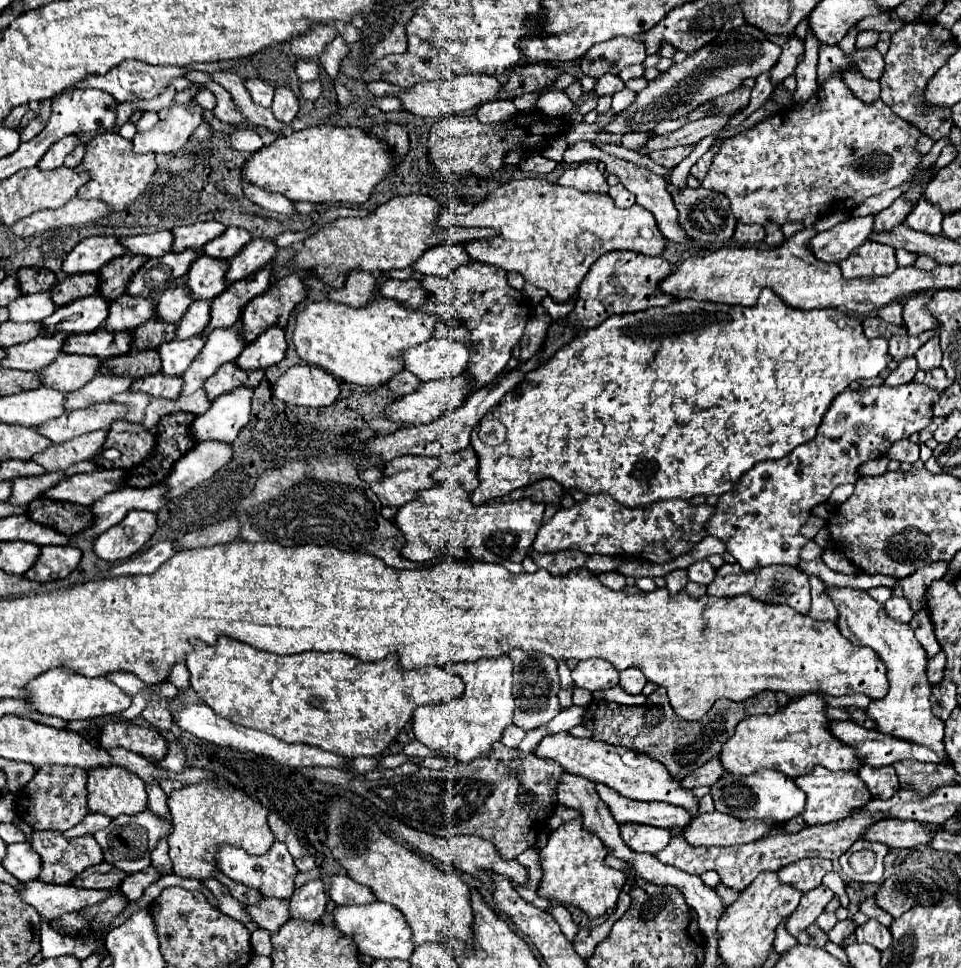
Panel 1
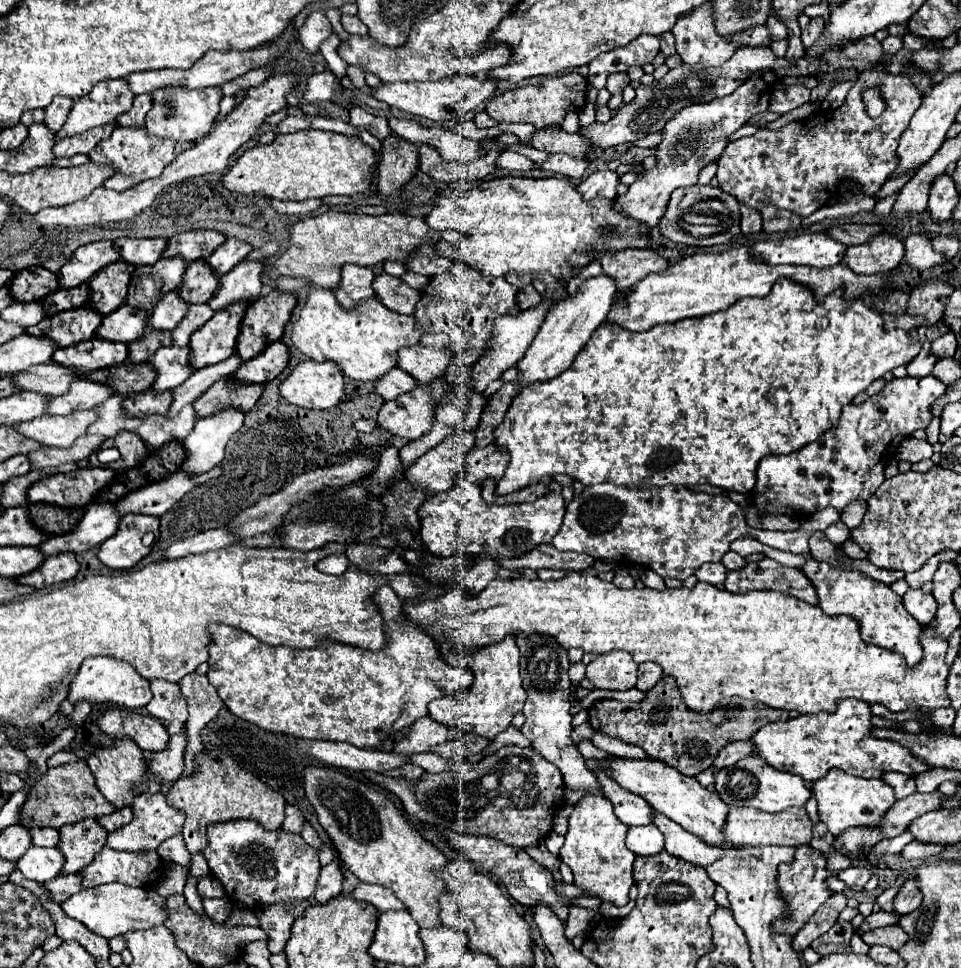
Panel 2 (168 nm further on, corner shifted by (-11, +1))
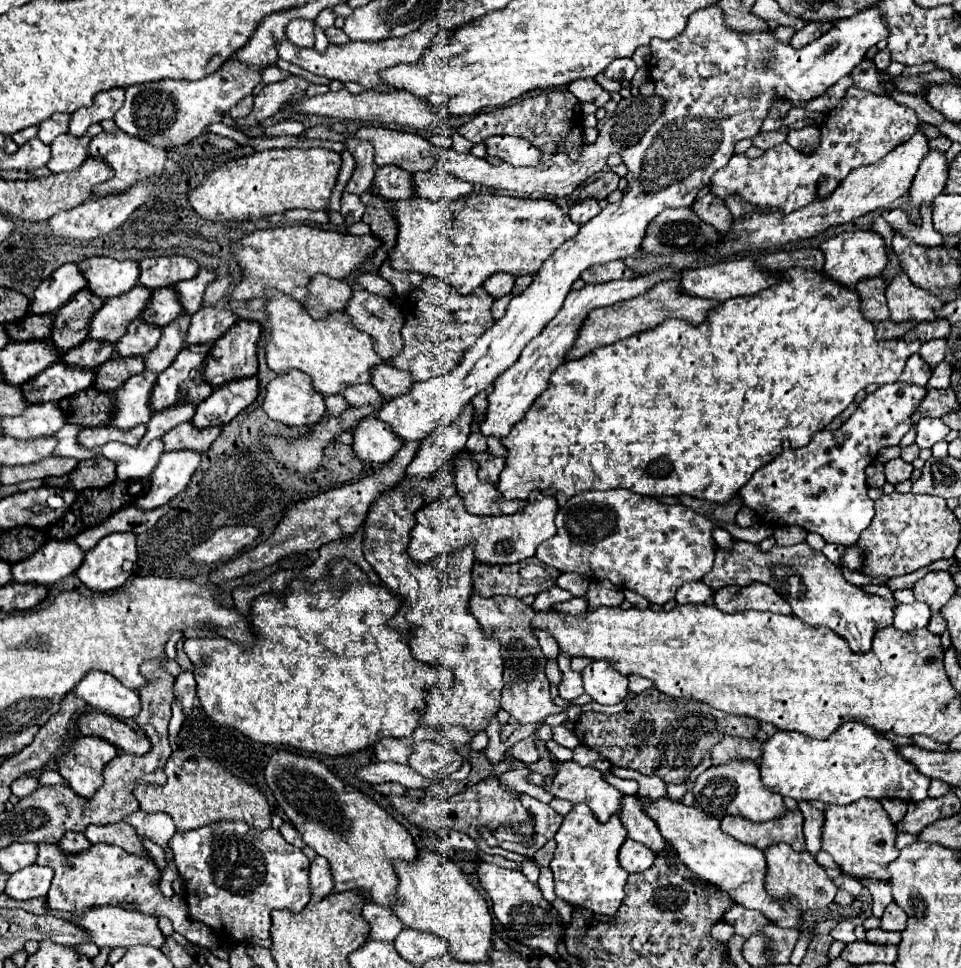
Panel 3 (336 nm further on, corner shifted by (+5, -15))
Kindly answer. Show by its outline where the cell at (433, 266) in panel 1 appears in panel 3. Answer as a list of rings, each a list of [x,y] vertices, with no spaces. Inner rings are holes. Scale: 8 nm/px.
[[[388,260],[380,266],[378,274],[396,288],[398,296],[406,296],[408,292],[418,288],[418,284],[422,284],[422,280],[424,280],[424,276],[420,272],[400,272],[400,270],[394,270]]]

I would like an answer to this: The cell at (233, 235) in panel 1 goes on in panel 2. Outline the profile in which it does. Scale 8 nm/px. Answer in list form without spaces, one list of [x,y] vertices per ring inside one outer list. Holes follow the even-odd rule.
[[[228,238],[212,256],[208,256],[208,260],[204,260],[218,276],[224,276],[226,272],[230,272],[238,262],[242,262],[248,252],[252,250],[250,244],[242,242],[242,240],[232,240]]]

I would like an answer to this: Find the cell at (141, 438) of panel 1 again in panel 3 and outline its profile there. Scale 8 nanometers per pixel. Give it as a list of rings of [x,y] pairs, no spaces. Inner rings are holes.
[[[96,456],[92,460],[78,462],[76,470],[70,474],[68,488],[78,492],[86,488],[104,488],[114,480],[116,480],[116,466],[112,466],[112,460]]]

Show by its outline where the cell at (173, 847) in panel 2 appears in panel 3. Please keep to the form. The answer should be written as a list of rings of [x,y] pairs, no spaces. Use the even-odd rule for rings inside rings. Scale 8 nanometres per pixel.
[[[116,822],[116,824],[108,824],[108,826],[90,826],[90,828],[86,828],[84,834],[90,840],[90,844],[100,844],[100,842],[116,844],[130,854],[150,856],[148,850],[140,844],[134,828],[130,828],[126,822]]]

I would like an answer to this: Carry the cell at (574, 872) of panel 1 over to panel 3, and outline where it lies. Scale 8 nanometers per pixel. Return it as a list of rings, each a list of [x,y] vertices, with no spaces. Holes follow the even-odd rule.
[[[576,804],[566,816],[560,830],[554,836],[556,852],[550,862],[554,872],[554,892],[564,902],[586,908],[594,914],[614,916],[622,898],[628,872],[618,864],[618,848],[626,840],[626,828],[618,816],[612,816],[606,824],[600,824],[588,806]]]

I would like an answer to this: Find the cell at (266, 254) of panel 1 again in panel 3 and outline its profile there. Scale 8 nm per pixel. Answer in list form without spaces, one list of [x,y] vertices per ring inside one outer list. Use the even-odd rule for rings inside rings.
[[[202,306],[196,314],[192,314],[190,330],[186,336],[186,344],[204,344],[218,340],[232,324],[240,318],[230,310],[220,310],[216,306]]]

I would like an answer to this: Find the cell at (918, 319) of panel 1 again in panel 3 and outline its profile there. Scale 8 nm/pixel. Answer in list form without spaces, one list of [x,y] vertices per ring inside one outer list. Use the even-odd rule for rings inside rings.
[[[906,274],[896,276],[886,288],[890,318],[894,322],[916,320],[916,322],[932,322],[936,318],[936,310],[944,304],[940,296],[916,286],[910,282]]]

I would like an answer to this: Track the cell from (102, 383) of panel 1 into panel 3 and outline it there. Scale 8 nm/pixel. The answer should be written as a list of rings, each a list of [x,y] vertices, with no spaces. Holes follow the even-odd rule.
[[[32,404],[24,414],[2,418],[4,436],[32,440],[56,434],[64,424],[66,412],[58,404]]]

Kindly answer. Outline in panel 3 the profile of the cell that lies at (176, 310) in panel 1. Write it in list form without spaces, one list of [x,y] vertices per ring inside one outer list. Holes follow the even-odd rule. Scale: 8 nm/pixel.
[[[136,318],[120,342],[116,342],[116,352],[120,356],[146,356],[160,340],[162,328],[156,324],[144,324],[144,320]]]

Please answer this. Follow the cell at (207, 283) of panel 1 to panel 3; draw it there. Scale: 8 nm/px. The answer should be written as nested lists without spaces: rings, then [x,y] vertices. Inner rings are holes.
[[[160,288],[152,294],[152,300],[150,304],[146,306],[146,310],[140,314],[146,322],[150,324],[156,324],[156,326],[166,326],[170,324],[172,320],[184,316],[184,308],[176,296],[176,290],[174,288]]]

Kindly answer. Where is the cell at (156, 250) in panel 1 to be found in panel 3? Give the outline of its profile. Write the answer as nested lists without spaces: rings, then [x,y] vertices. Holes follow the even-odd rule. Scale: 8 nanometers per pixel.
[[[94,256],[78,262],[78,266],[88,280],[88,288],[104,300],[128,292],[138,284],[140,278],[140,266],[134,260]]]

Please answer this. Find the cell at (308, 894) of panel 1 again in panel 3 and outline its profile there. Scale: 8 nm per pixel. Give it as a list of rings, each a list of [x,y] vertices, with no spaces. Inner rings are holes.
[[[316,856],[312,860],[310,866],[310,892],[312,892],[312,900],[322,900],[328,894],[332,894],[334,890],[334,882],[330,876],[330,866],[328,860]]]

